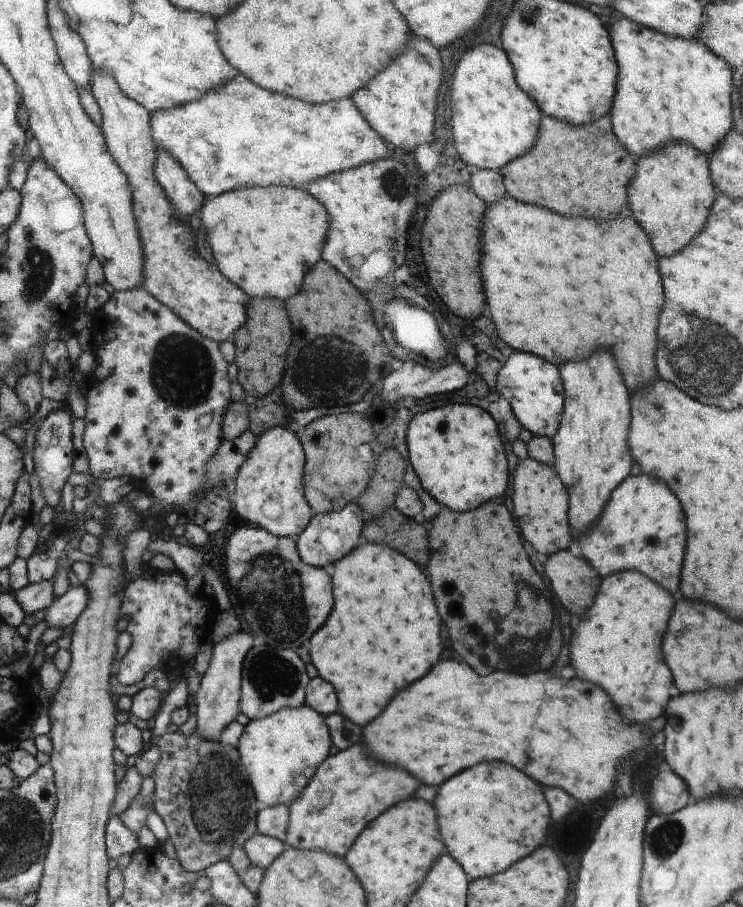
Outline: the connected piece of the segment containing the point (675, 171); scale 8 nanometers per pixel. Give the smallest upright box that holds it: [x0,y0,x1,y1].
[627,140,716,257]

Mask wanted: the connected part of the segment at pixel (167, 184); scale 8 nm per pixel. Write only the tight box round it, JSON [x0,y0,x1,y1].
[155,149,206,219]

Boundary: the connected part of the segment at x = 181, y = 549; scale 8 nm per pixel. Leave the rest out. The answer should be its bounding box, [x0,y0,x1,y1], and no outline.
[147,538,202,579]

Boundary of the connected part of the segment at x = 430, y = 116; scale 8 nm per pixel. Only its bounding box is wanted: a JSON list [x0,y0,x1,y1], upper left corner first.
[352,40,442,151]

